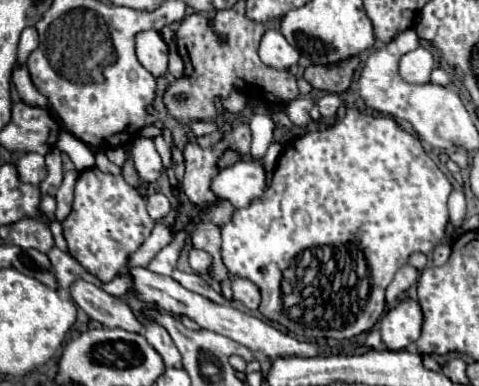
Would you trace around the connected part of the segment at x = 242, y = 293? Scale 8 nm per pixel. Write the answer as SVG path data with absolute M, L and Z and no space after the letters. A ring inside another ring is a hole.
M233 278L233 300L241 302L247 310L255 312L261 298L259 298L259 288L243 278Z

